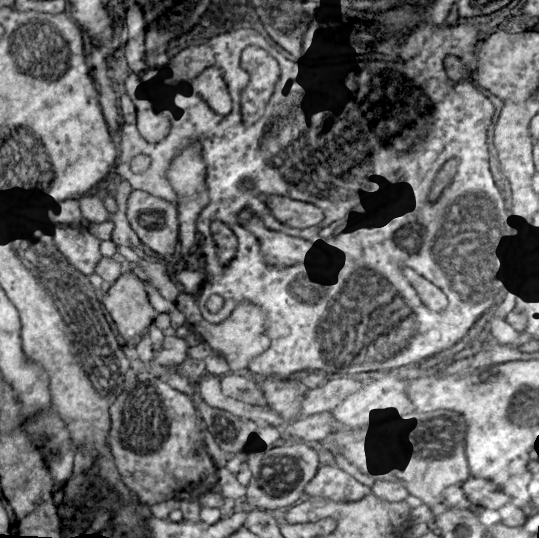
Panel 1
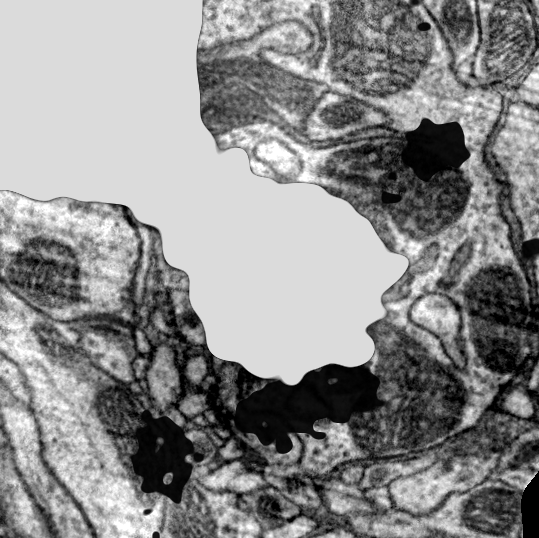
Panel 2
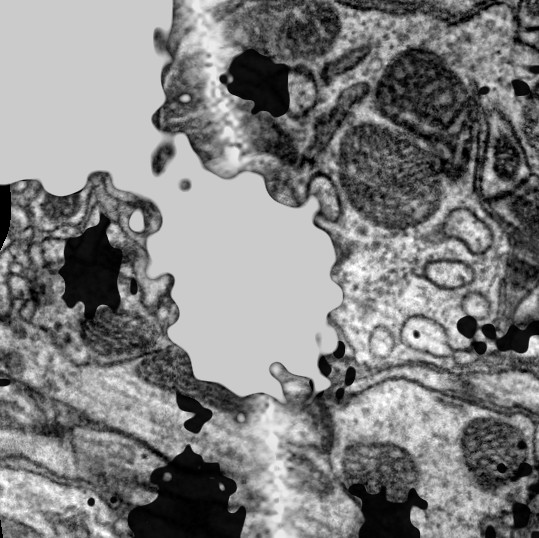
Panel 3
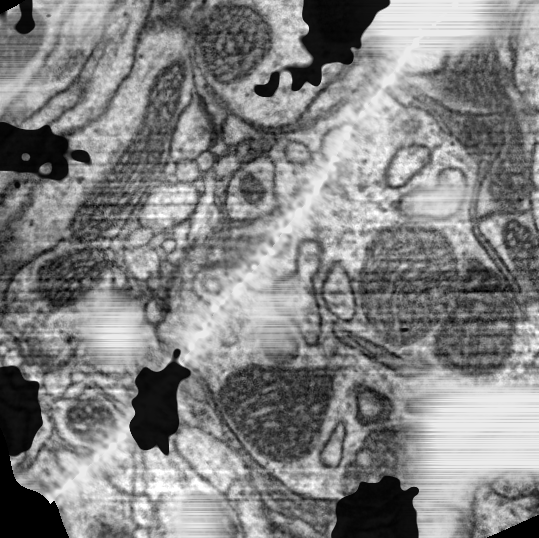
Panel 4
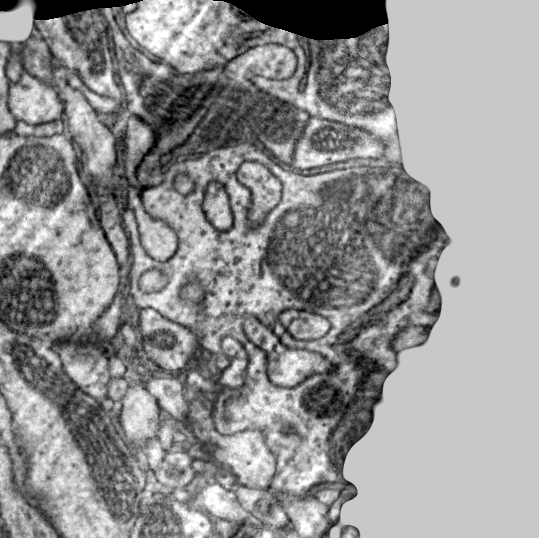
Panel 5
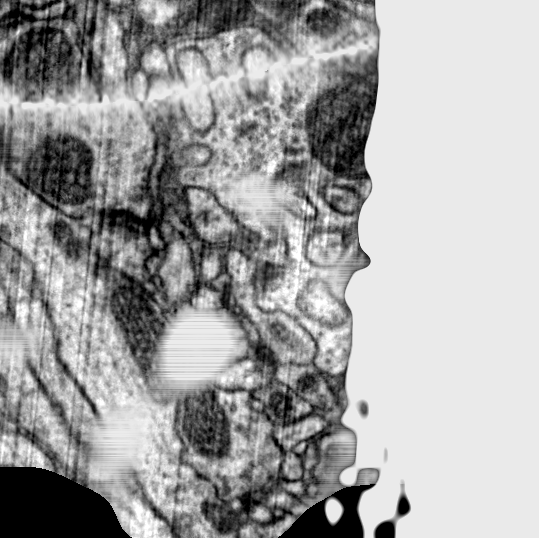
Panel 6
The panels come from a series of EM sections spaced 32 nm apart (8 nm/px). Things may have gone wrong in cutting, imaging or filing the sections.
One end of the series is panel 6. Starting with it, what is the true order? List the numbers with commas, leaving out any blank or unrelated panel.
6, 2, 3, 5, 4, 1

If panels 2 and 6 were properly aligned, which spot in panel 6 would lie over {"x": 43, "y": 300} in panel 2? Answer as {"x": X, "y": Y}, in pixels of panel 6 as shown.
{"x": 57, "y": 197}

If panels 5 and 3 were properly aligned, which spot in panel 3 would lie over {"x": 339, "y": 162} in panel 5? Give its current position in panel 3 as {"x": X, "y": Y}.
{"x": 484, "y": 149}

